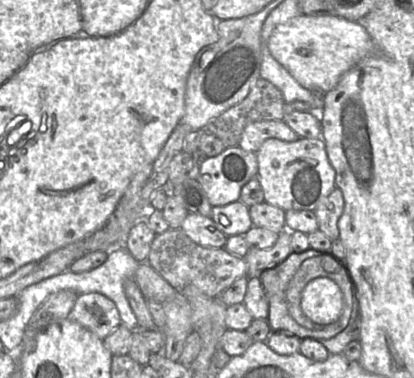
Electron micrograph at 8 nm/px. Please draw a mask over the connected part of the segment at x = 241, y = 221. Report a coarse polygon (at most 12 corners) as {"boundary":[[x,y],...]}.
{"boundary":[[239,200],[212,207],[211,219],[227,237],[253,227],[249,207]]}

